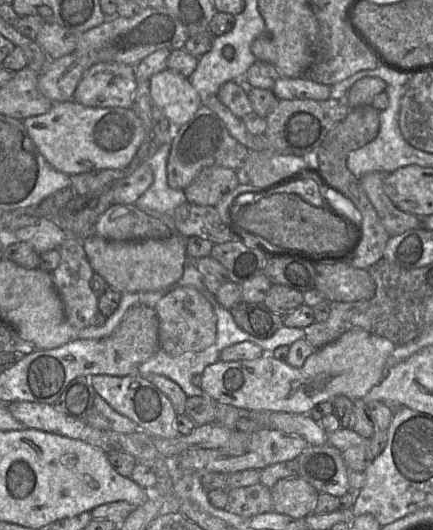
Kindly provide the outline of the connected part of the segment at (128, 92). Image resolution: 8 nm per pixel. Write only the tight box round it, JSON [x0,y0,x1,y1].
[73,62,136,108]

